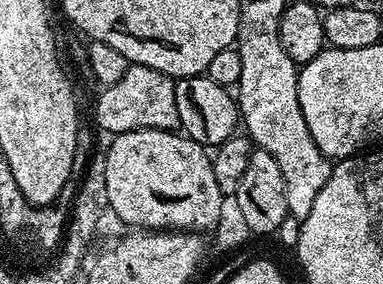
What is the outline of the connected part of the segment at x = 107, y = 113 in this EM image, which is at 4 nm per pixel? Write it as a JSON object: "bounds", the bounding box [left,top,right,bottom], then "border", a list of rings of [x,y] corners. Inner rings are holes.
{"bounds":[94,63,179,135],"border":[[[138,63],[129,64],[116,83],[105,86],[100,92],[94,115],[97,125],[109,135],[136,131],[138,128],[175,130],[179,126],[175,80],[160,70]]]}

